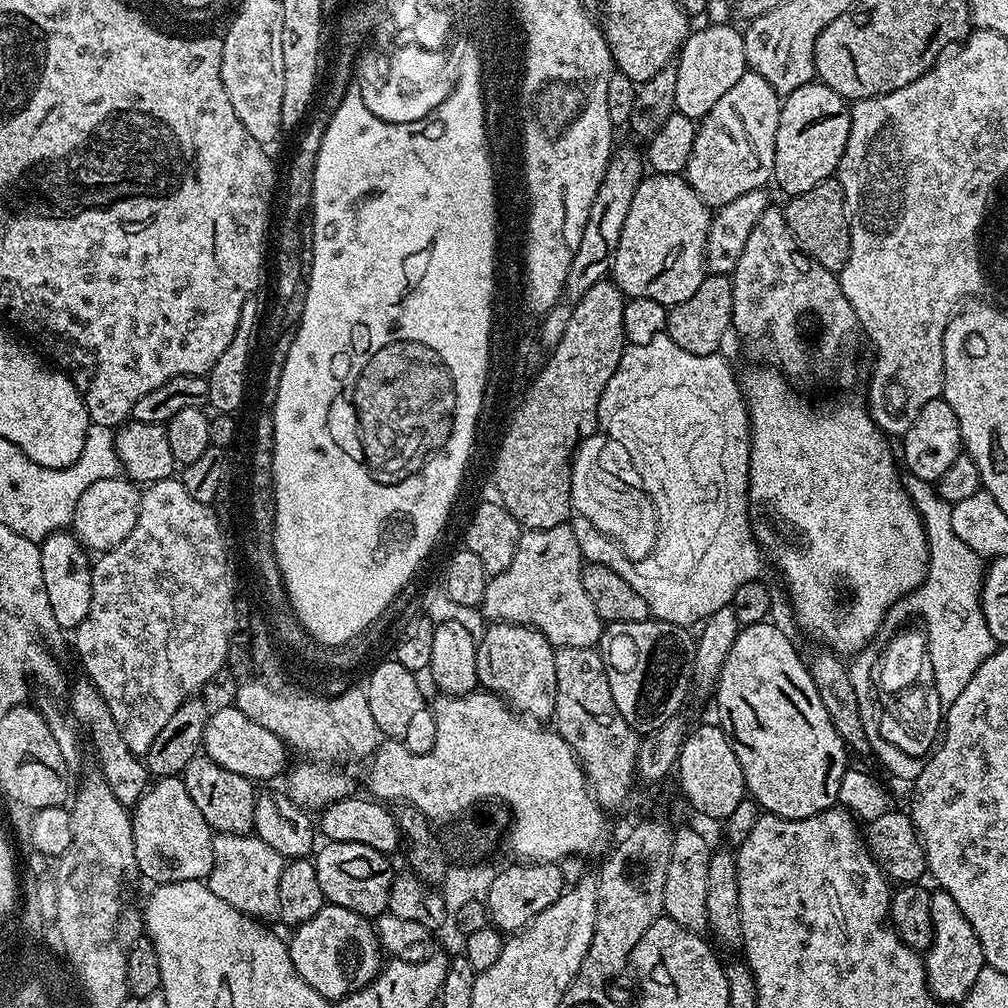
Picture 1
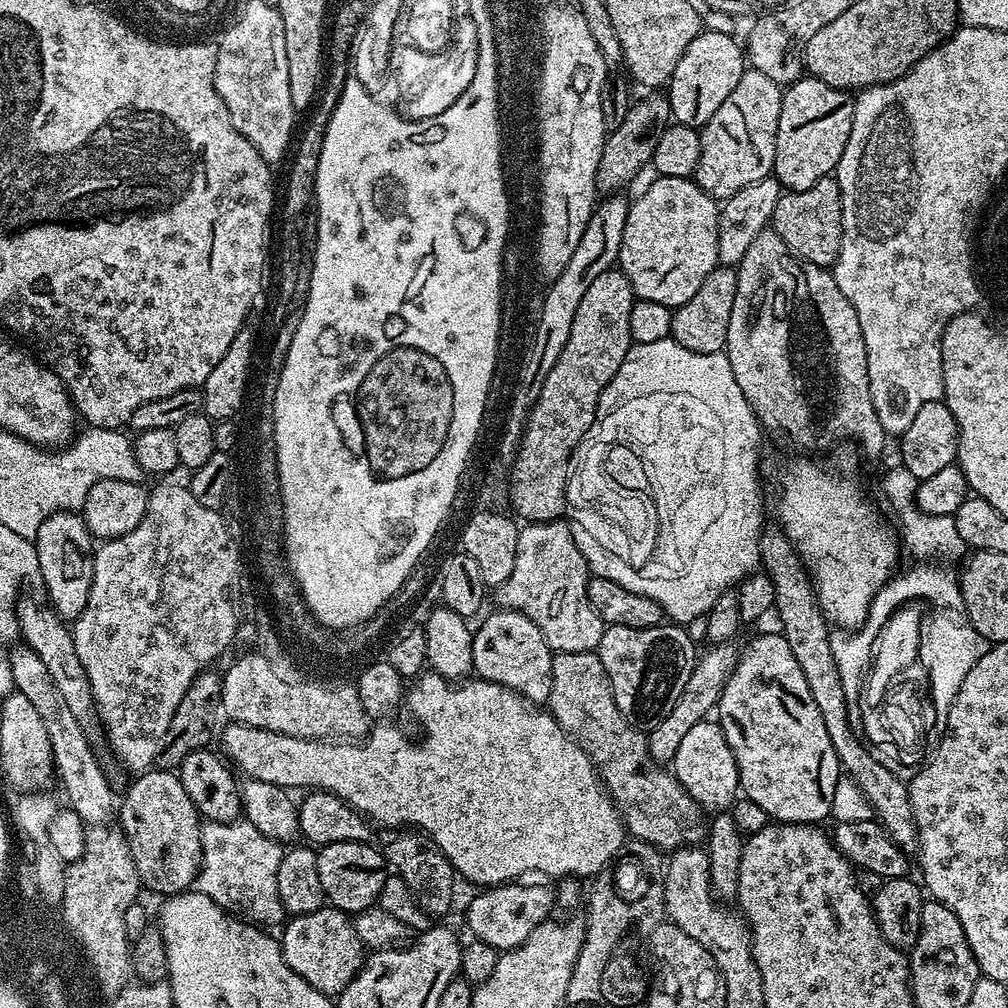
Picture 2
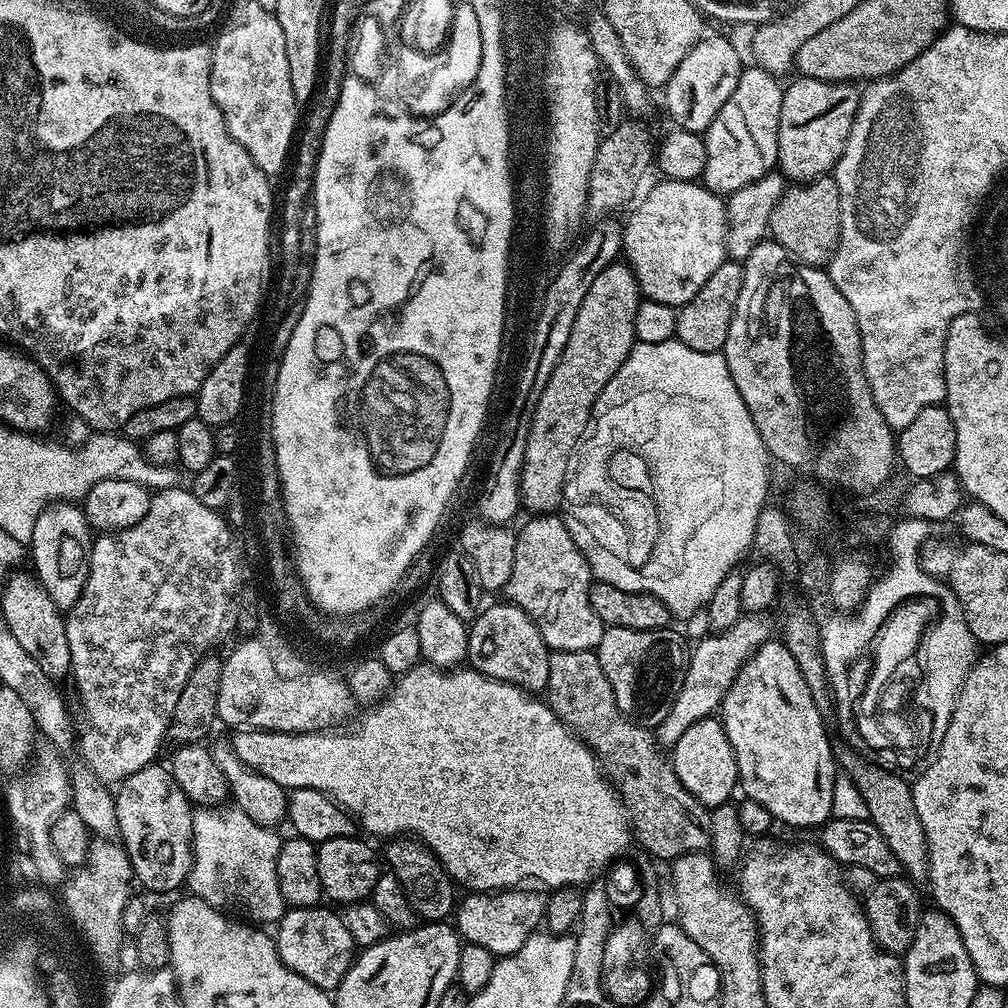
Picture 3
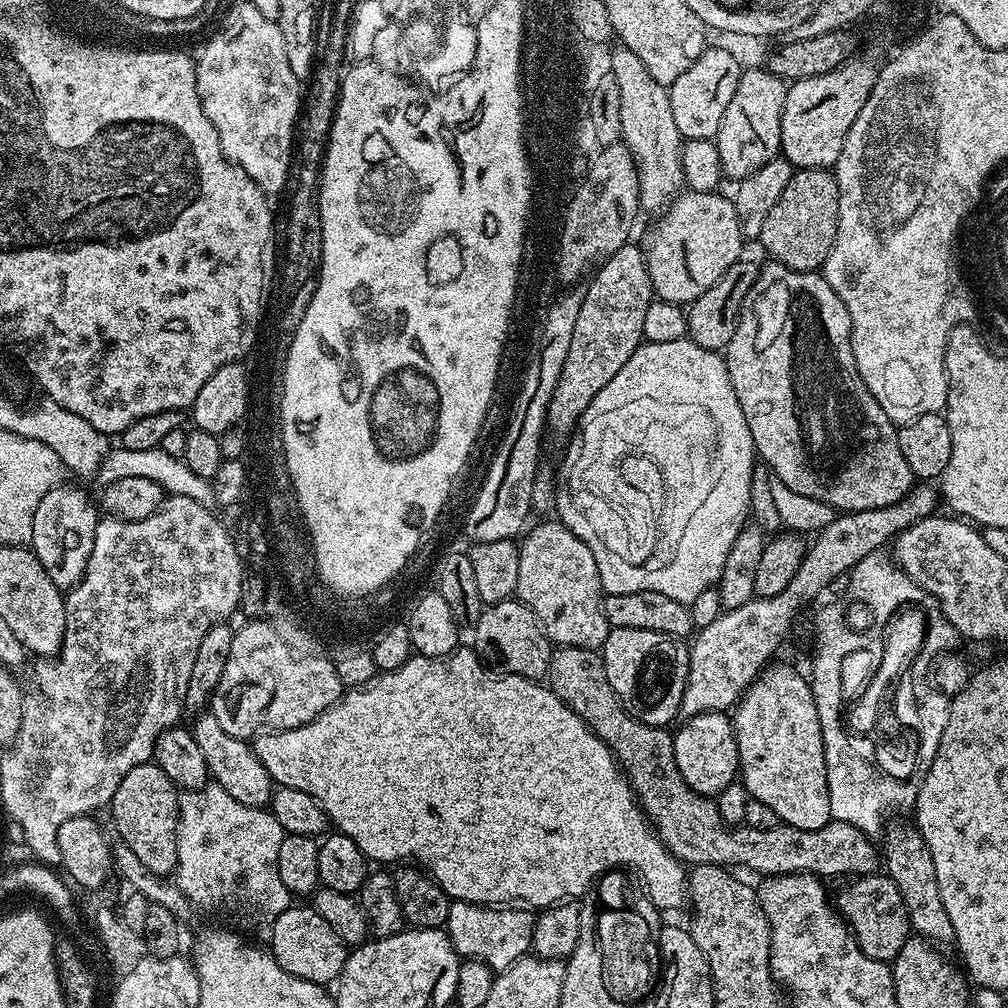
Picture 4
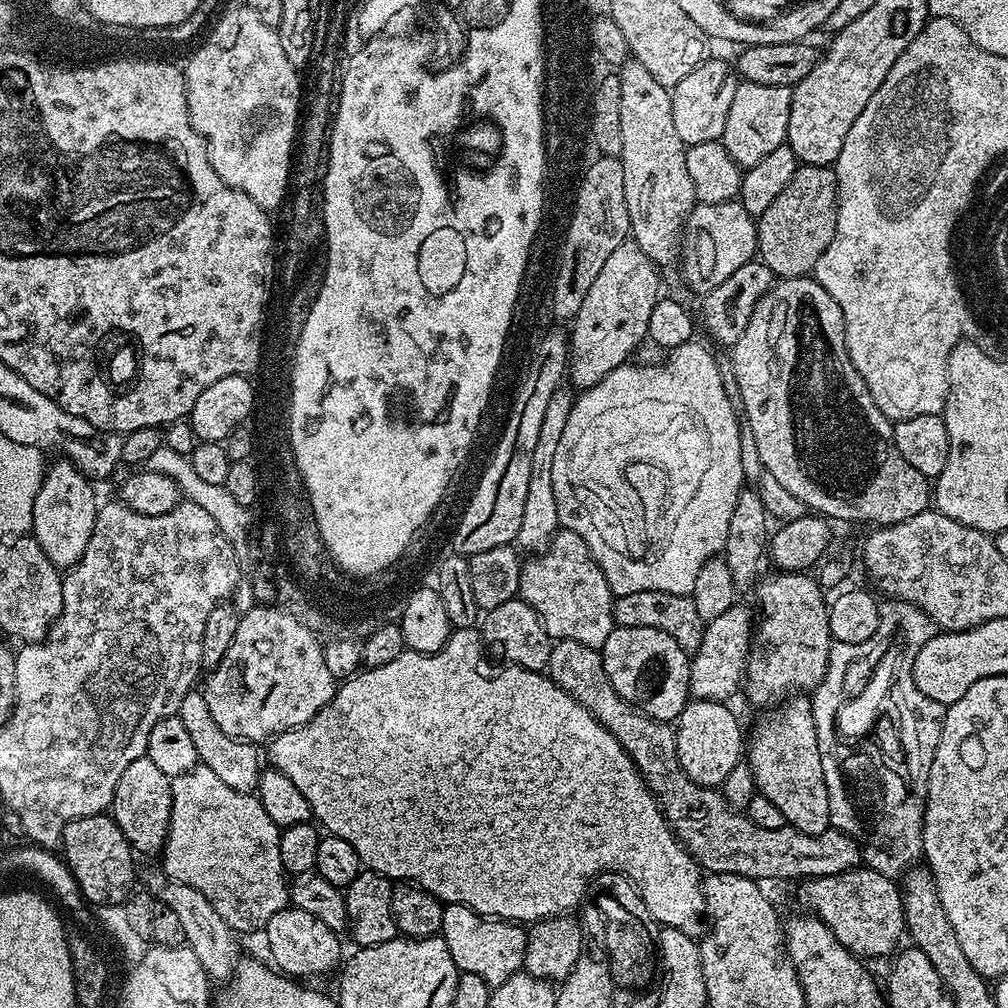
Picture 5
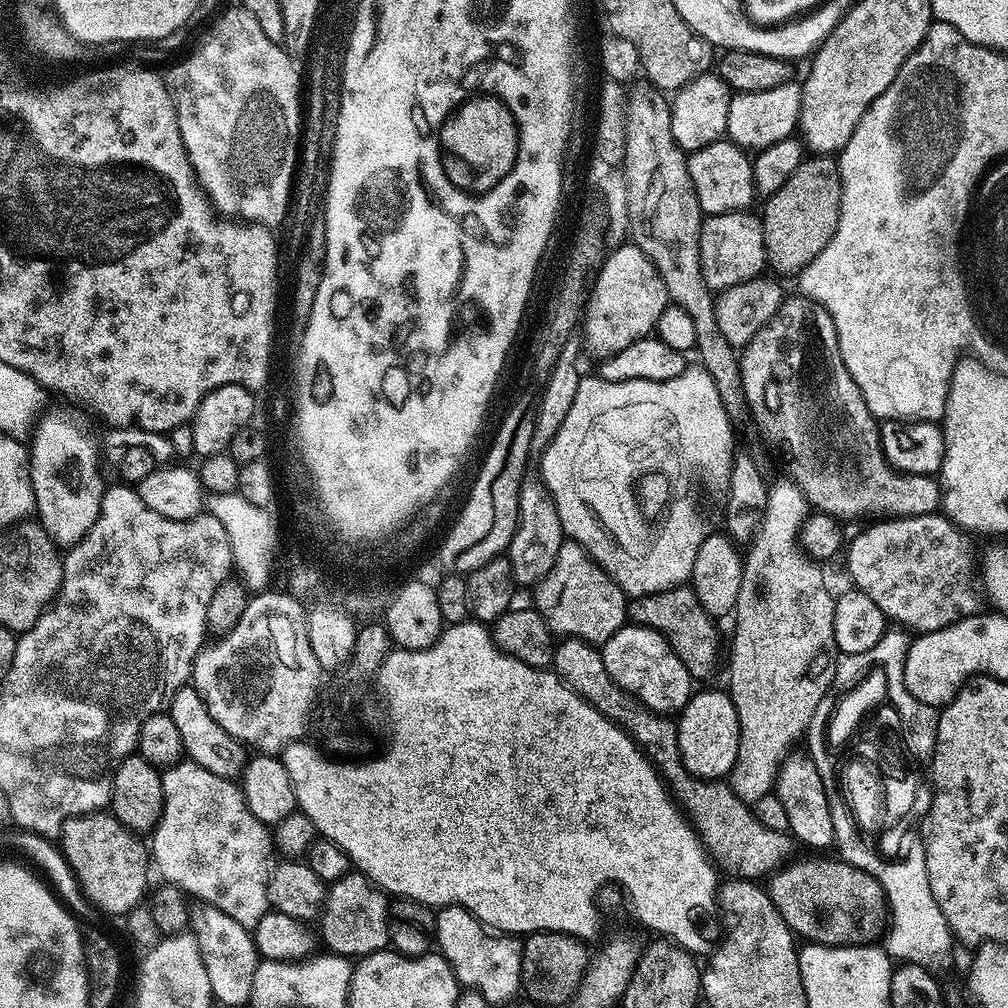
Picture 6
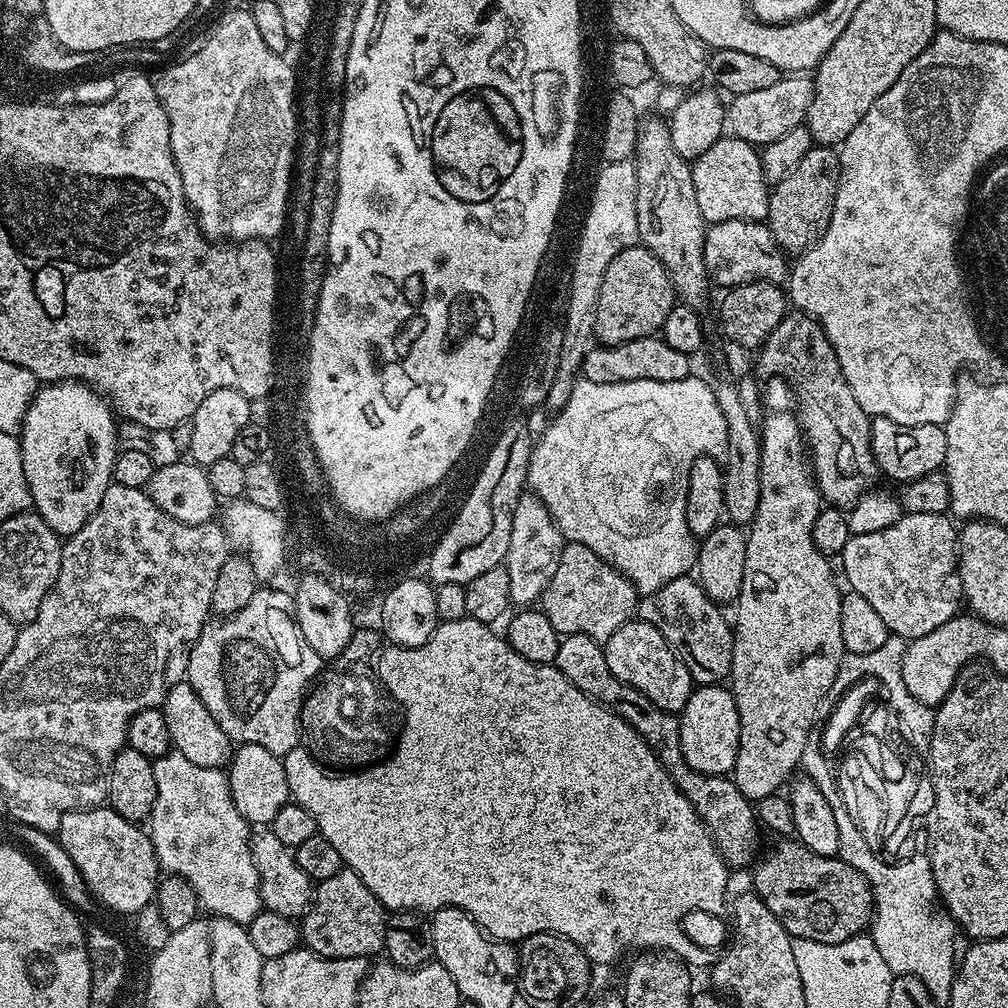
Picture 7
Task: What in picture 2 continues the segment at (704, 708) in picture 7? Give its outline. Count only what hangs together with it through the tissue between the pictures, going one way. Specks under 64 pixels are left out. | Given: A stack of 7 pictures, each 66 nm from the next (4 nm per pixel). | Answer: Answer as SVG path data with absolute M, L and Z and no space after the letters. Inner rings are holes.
M715 719L698 722L698 726L693 726L686 733L686 738L682 738L682 743L678 745L678 754L672 760L671 767L680 785L692 795L694 802L698 802L705 813L727 812L736 803L740 771L726 742L726 734Z

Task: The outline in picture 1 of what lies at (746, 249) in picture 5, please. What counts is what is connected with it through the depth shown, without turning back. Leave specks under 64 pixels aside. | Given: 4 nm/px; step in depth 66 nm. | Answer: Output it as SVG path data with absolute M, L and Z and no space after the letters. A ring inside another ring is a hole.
M645 175L634 190L634 202L630 202L630 214L626 214L626 226L622 226L622 238L618 238L612 283L628 298L654 298L665 306L686 302L702 286L706 275L704 251L712 218L708 205L694 194L683 175Z

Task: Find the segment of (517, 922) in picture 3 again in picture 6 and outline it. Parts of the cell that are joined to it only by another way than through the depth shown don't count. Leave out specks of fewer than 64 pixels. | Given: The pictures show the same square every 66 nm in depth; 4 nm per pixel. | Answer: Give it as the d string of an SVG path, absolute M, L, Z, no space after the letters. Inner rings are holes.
M448 904L436 912L434 944L439 955L452 967L457 981L464 988L480 992L489 1005L496 1006L516 991L521 991L520 971L524 946L519 935L489 930L473 912L457 904Z

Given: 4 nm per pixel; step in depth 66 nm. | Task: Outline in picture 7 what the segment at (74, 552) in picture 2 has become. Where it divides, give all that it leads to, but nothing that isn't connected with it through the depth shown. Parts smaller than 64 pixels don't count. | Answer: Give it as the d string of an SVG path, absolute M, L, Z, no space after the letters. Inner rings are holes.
M49 383L32 397L18 439L31 507L59 537L73 536L96 513L102 494L106 494L108 485L113 483L112 467L116 465L118 451L118 420L109 401L87 384Z

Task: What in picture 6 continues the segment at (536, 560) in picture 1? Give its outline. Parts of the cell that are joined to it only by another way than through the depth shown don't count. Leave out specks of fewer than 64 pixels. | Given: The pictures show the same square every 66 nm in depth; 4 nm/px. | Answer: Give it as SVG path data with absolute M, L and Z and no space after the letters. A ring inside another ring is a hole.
M565 539L558 550L557 560L534 590L534 607L557 637L575 638L602 646L618 629L625 627L628 600L623 590L576 540Z

